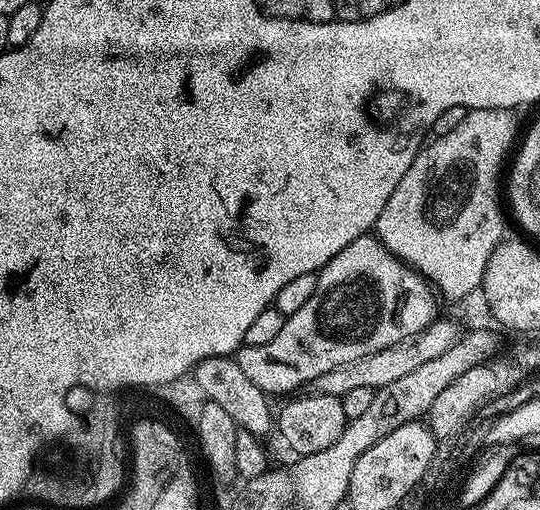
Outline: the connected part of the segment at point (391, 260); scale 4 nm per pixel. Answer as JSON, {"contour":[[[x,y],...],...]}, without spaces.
{"contour":[[[366,235],[347,243],[335,259],[320,269],[315,295],[311,295],[299,311],[285,318],[283,331],[279,331],[271,343],[263,343],[263,347],[254,349],[242,347],[237,350],[235,360],[239,367],[243,367],[247,379],[251,379],[251,383],[265,394],[287,393],[299,388],[304,381],[305,384],[311,383],[339,363],[351,363],[351,359],[359,359],[363,355],[375,355],[375,351],[383,351],[419,335],[419,331],[438,320],[437,301],[439,297],[434,286],[421,273],[401,261],[377,236]]]}

